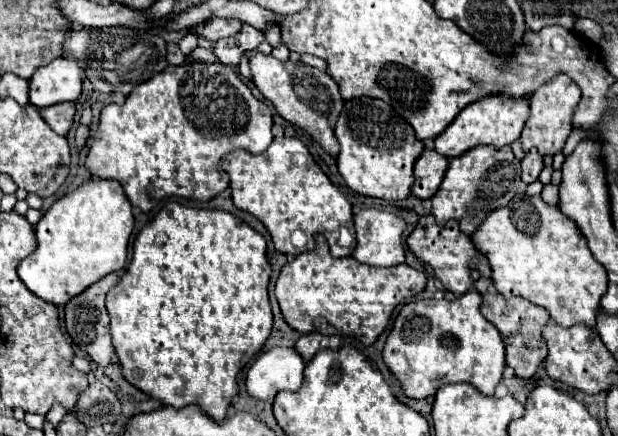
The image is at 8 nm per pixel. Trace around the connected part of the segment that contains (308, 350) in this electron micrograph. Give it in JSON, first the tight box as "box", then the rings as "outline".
{"box":[295,332,329,362],"outline":[[[315,332],[301,336],[301,338],[297,340],[297,344],[295,344],[297,352],[301,354],[301,358],[303,358],[305,362],[309,362],[309,358],[313,358],[319,350],[323,350],[323,348],[327,348],[327,346],[329,346],[329,338],[323,336],[323,334],[315,334]]]}

